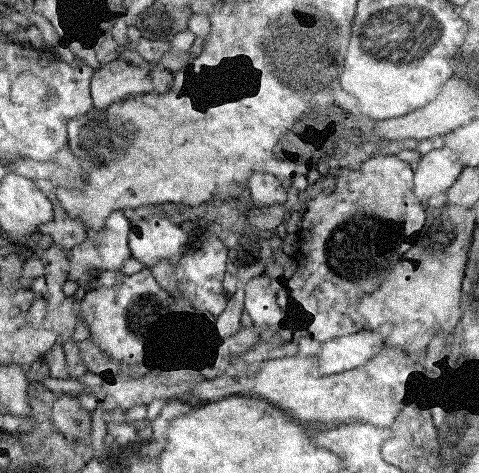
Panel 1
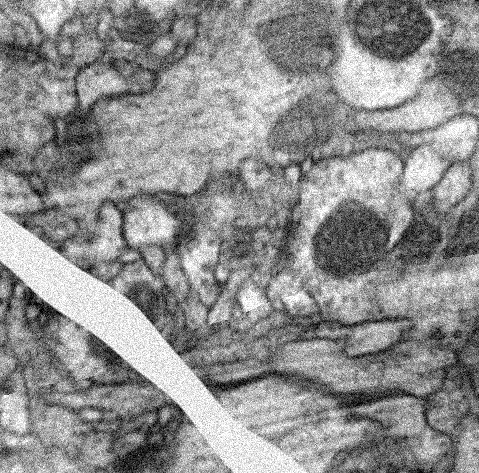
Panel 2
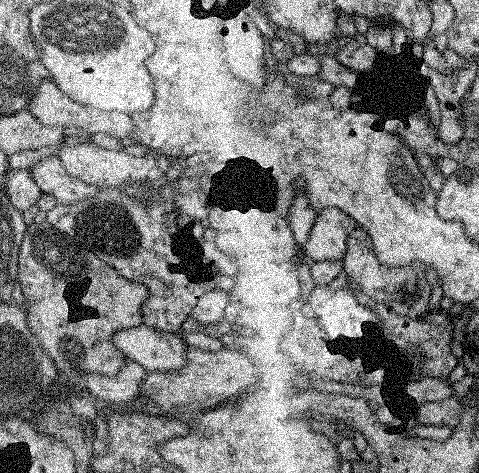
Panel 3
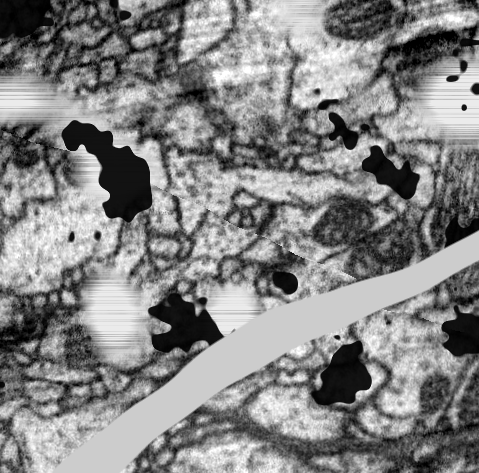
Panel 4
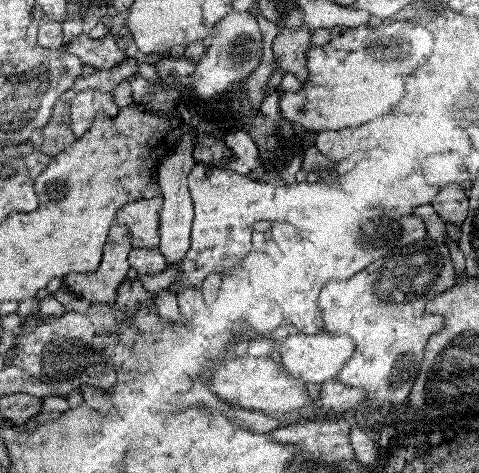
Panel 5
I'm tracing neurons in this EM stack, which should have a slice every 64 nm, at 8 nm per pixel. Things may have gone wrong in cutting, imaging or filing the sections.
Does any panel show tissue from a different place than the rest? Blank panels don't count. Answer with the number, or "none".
none

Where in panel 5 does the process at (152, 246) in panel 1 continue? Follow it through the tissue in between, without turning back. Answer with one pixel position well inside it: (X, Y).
(142, 218)

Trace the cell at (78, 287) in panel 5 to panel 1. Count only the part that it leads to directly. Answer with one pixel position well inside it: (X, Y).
(106, 250)

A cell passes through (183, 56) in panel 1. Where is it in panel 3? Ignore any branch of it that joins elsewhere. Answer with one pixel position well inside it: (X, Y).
(330, 70)

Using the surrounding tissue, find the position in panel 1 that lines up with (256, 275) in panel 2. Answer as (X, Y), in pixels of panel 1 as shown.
(265, 282)

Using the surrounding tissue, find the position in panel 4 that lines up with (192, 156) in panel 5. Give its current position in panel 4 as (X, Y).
(167, 128)

